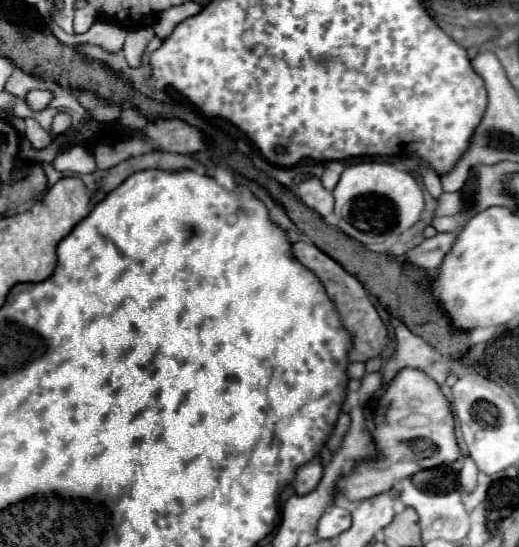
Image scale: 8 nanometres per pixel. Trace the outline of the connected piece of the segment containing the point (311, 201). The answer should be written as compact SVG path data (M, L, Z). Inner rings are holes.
M309 177L303 183L297 185L297 197L311 209L315 209L319 215L333 211L333 197L331 191L327 191L317 177Z

